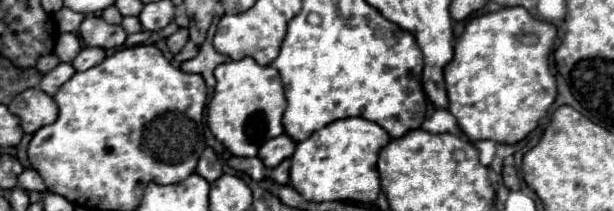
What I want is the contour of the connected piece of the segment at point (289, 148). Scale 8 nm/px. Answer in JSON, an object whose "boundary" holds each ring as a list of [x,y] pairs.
{"boundary":[[[282,134],[282,136],[276,136],[276,138],[270,138],[268,142],[264,142],[260,146],[260,152],[258,152],[258,158],[264,162],[266,168],[276,168],[284,158],[290,158],[292,152],[296,148],[296,142]]]}

